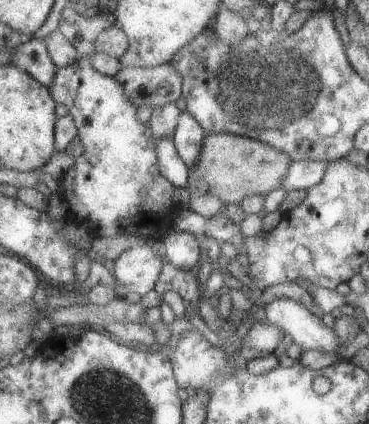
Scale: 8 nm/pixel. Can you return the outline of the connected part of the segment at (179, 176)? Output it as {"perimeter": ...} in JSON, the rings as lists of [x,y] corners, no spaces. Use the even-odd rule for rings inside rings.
{"perimeter":[[[174,135],[159,138],[157,145],[163,175],[166,175],[177,187],[187,189],[190,182],[190,167],[181,157]]]}

